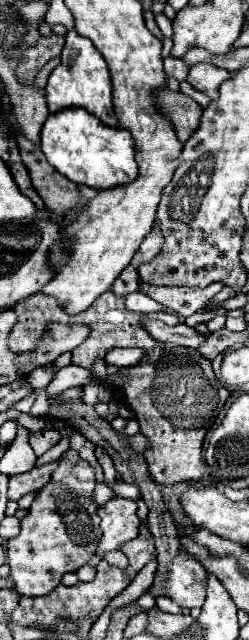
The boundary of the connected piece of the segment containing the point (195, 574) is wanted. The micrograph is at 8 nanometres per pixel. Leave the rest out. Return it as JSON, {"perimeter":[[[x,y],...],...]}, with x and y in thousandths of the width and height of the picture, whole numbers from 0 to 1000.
{"perimeter":[[[707,869],[659,906],[659,931],[699,938],[723,950],[803,950],[827,931],[827,903],[827,891],[803,878]]]}

